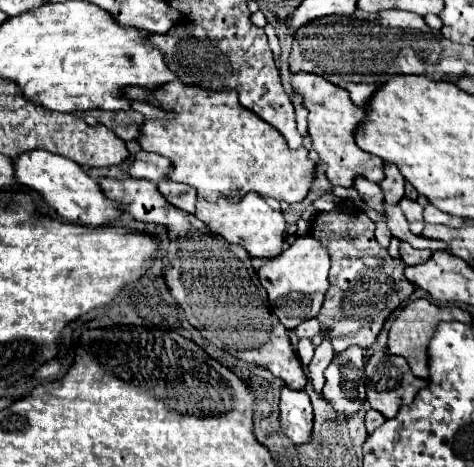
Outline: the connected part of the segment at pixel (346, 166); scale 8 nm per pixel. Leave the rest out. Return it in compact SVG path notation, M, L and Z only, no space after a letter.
M300 72L300 74L292 74L290 80L292 80L294 90L298 90L302 94L304 104L310 110L308 134L312 138L312 148L318 152L320 160L326 164L326 174L328 174L330 182L334 186L352 188L354 180L358 176L362 176L370 182L384 180L384 160L360 150L354 142L356 128L366 120L366 110L352 104L350 94L344 88L330 84L322 76Z

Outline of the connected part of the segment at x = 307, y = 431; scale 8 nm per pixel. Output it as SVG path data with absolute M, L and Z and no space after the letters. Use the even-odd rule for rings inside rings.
M282 388L280 396L280 426L292 444L306 444L312 440L314 410L304 390Z

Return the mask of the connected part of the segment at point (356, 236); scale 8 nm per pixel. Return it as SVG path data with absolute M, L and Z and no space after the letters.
M322 212L312 220L310 234L324 242L332 260L330 288L318 314L320 330L330 332L336 354L350 346L370 348L386 318L402 308L416 290L416 286L404 276L406 266L400 258L392 258L388 250L376 242L374 222L364 212Z

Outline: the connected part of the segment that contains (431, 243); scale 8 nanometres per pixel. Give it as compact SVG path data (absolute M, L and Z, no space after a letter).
M386 204L386 218L388 218L388 228L392 232L392 236L410 242L414 248L428 248L428 250L448 250L448 246L444 242L432 240L432 238L422 238L422 236L414 236L408 228L408 220L404 216L404 212L400 210L400 206L390 206Z

